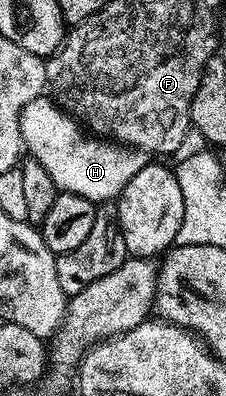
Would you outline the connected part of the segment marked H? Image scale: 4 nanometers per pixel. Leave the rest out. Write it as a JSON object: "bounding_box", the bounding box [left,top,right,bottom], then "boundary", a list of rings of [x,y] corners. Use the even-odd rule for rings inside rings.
{"bounding_box":[21,94,151,202],"boundary":[[[45,94],[36,96],[26,106],[21,115],[21,133],[28,155],[37,160],[39,166],[43,166],[43,170],[47,170],[47,174],[51,174],[51,182],[55,182],[57,189],[79,194],[94,202],[116,201],[117,197],[121,195],[121,191],[127,186],[127,182],[131,182],[131,178],[135,178],[135,174],[139,174],[139,170],[143,170],[143,166],[150,163],[151,160],[150,153],[143,150],[122,146],[90,134]]]}

